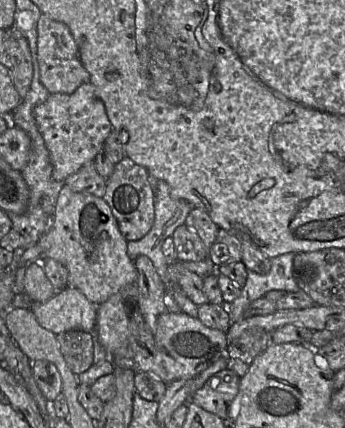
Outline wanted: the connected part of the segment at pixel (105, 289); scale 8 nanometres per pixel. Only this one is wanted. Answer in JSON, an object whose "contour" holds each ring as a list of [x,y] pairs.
{"contour":[[[65,185],[58,196],[48,231],[36,245],[23,252],[21,264],[28,267],[32,263],[41,263],[45,258],[55,259],[68,270],[68,286],[100,305],[125,287],[136,284],[137,270],[128,254],[127,243],[103,198],[74,192]]]}

